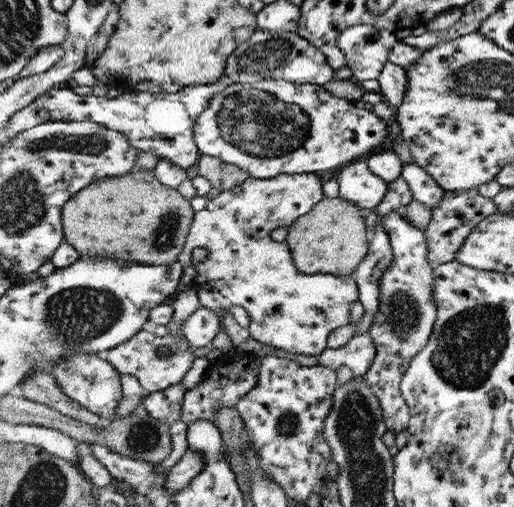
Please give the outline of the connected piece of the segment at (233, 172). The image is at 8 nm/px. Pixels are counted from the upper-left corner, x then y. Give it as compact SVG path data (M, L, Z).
M211 155L200 157L199 164L193 173L202 175L210 181L213 187L221 189L222 192L240 185L249 176L249 173L240 167L225 163Z

